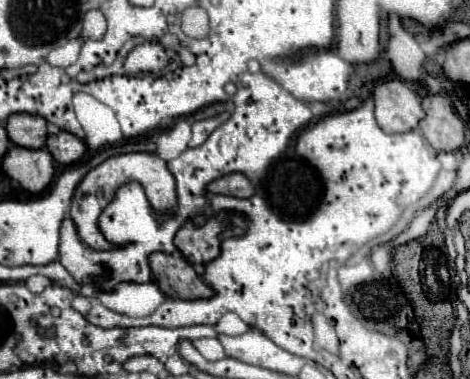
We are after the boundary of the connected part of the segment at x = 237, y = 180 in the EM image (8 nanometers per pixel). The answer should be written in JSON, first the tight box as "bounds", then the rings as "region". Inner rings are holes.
{"bounds":[207,173,255,199],"region":[[[231,173],[231,175],[225,175],[225,177],[209,183],[207,191],[247,199],[247,197],[255,195],[255,185],[243,173]]]}

